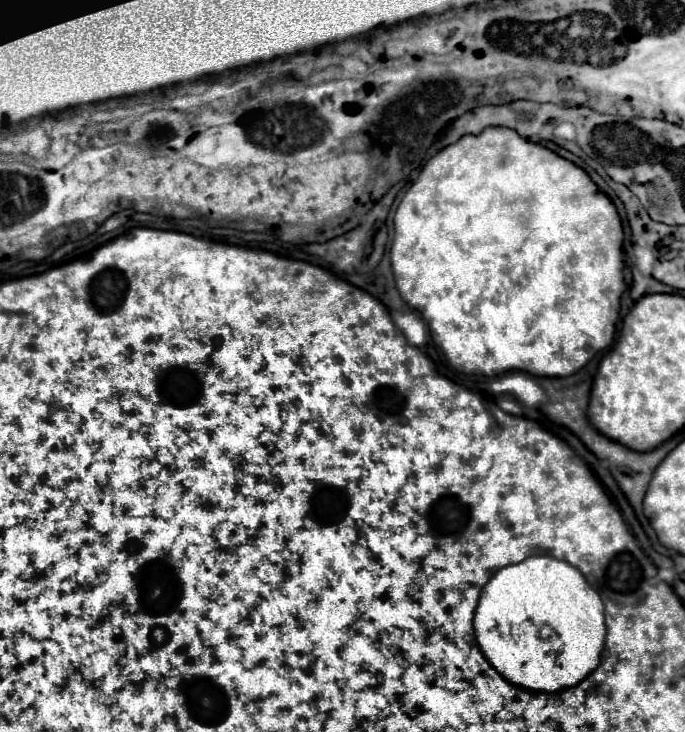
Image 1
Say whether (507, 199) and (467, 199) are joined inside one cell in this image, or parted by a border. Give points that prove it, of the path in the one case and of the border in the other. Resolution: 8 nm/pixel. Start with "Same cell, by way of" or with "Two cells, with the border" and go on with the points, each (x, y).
Same cell, by way of (489, 193)

